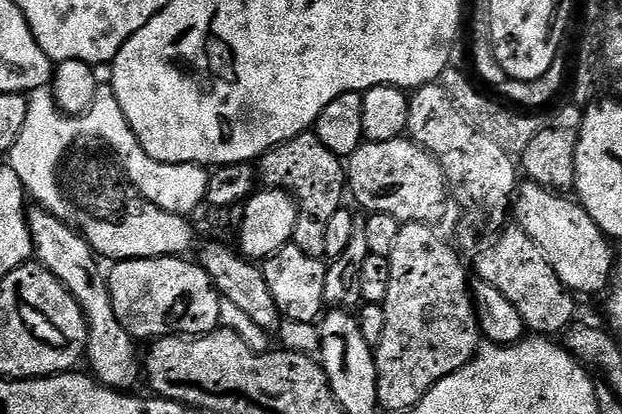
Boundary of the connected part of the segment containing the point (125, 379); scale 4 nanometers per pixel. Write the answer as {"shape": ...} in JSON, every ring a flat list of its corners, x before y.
{"shape":[[29,208,26,213,28,230,32,236,32,252,35,260,45,265,82,307,84,318,88,321,86,365,89,365,87,368,91,376,110,389,135,390,132,388,142,381,142,365,138,360,138,353,136,357,138,345,124,330,122,323,118,323,118,315,114,315,106,273,105,270,100,270,98,254,71,224,59,221,44,208,33,208]]}

